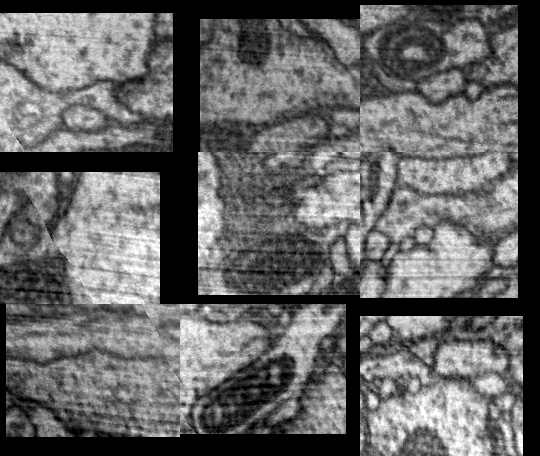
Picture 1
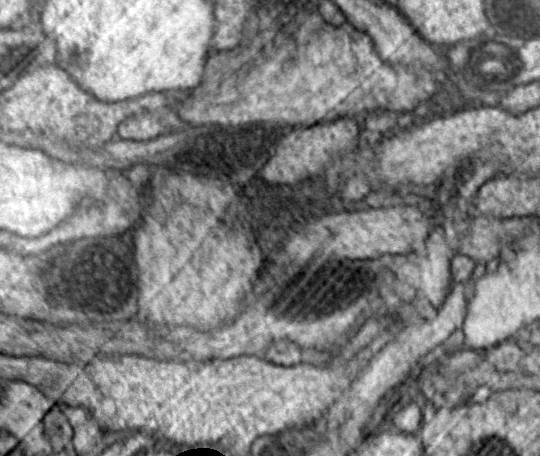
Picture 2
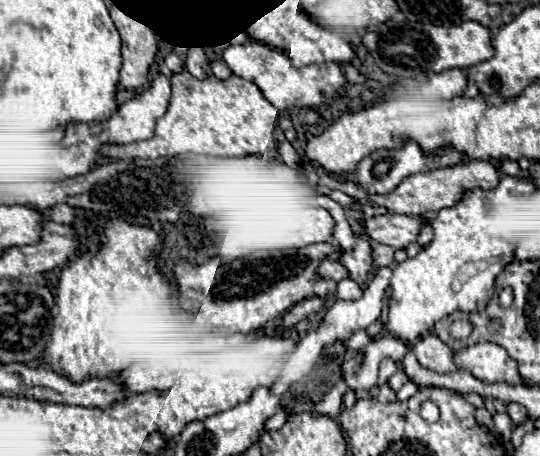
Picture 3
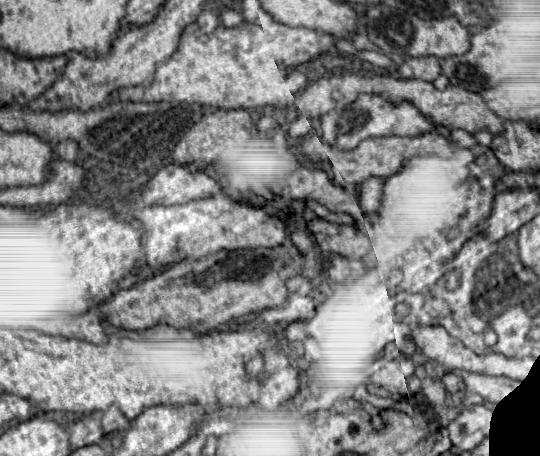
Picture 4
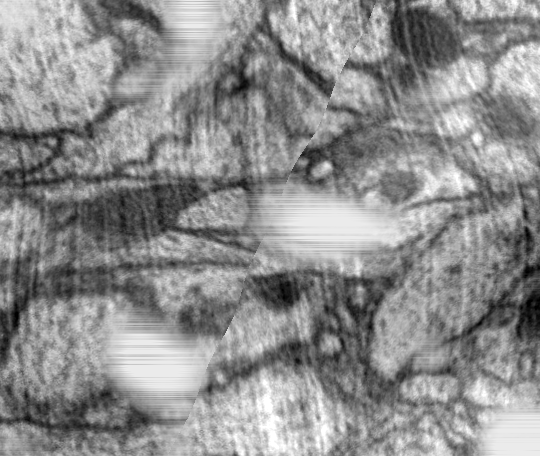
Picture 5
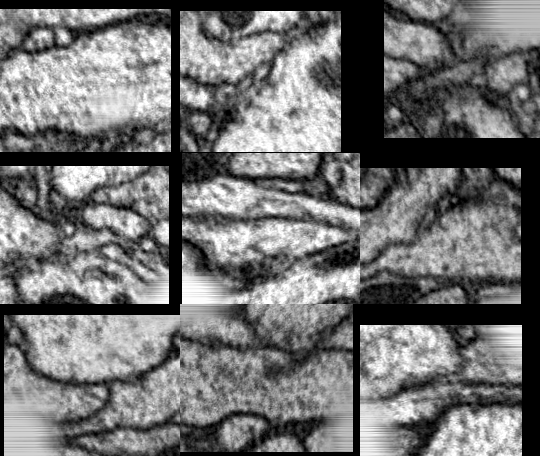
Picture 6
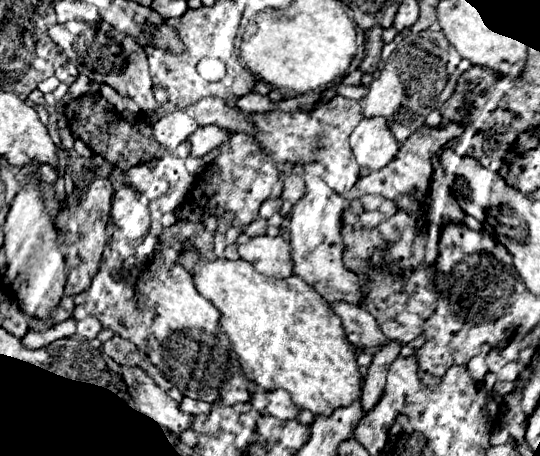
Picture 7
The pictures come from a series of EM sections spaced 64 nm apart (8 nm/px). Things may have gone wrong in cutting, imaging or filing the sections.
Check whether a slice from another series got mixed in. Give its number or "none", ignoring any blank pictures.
7

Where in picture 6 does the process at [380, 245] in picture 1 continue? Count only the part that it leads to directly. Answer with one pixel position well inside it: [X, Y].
[198, 123]

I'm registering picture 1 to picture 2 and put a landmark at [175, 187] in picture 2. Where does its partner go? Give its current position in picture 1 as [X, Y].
[108, 184]

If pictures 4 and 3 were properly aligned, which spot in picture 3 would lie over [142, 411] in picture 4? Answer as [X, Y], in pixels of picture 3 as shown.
[186, 425]

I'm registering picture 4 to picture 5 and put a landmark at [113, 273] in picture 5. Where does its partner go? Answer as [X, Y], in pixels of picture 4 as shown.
[115, 208]

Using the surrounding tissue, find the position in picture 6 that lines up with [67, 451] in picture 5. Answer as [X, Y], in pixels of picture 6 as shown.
[302, 377]

